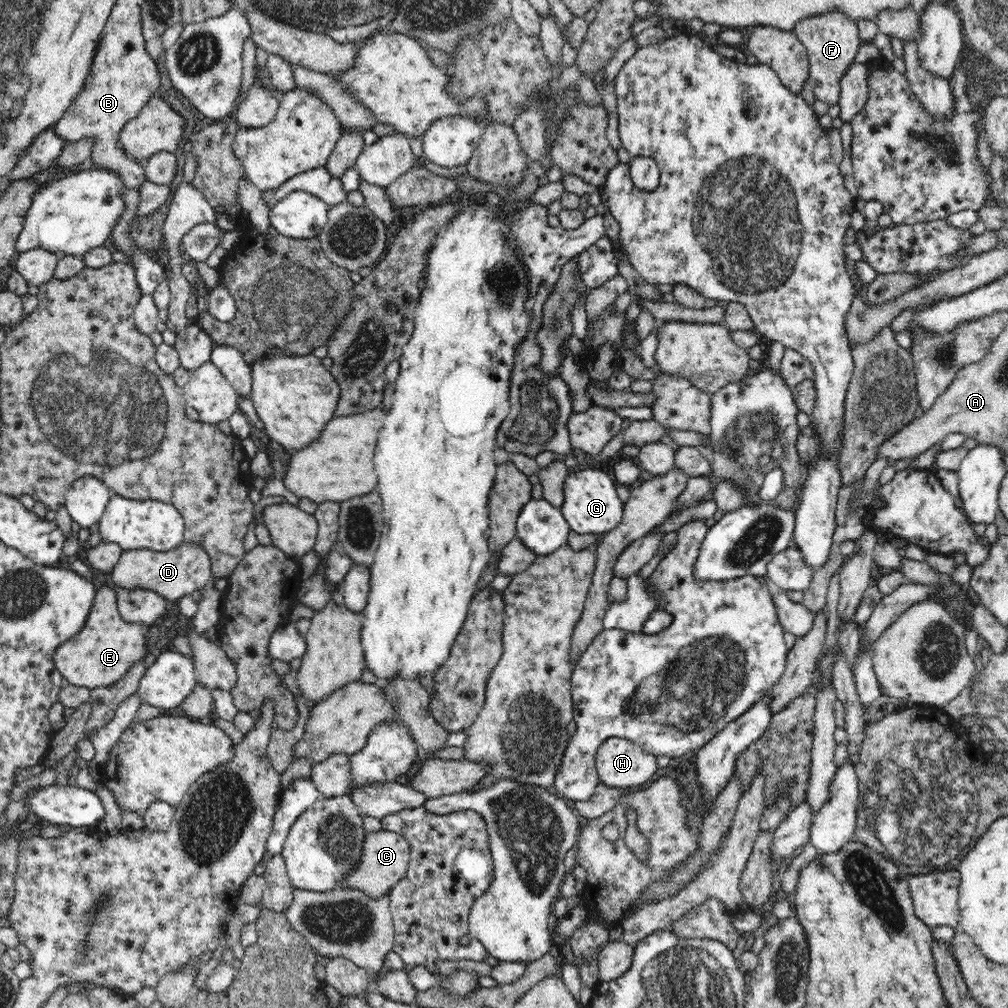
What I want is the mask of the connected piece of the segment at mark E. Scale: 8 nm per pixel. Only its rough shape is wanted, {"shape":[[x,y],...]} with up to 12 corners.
{"shape":[[100,587],[80,632],[58,644],[65,683],[112,686],[146,654]]}

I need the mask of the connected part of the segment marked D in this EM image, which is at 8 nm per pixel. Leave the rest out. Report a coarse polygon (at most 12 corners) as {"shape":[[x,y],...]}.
{"shape":[[184,540],[166,552],[123,551],[110,572],[125,590],[167,601],[203,590],[208,553]]}

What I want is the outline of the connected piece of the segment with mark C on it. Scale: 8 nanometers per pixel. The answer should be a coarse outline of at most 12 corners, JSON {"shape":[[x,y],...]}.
{"shape":[[398,832],[367,833],[342,887],[378,898],[406,874],[410,845]]}

